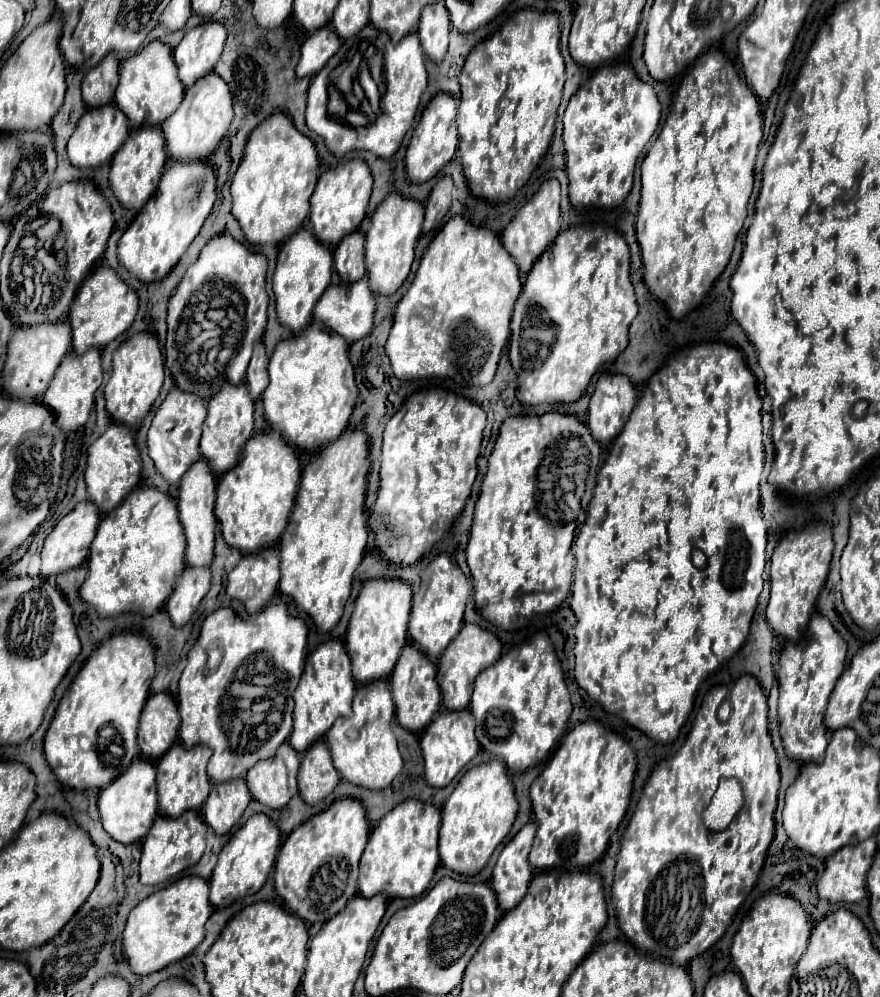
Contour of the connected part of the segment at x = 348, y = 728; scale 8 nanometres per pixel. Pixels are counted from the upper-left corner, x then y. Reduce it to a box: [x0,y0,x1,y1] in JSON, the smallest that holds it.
[326,682,402,790]

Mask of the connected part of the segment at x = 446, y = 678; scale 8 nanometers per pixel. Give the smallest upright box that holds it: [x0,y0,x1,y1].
[438,624,502,710]

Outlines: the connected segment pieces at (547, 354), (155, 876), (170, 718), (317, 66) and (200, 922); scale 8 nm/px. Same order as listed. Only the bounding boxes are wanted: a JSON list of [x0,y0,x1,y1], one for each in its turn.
[[508,226,638,406],[140,810,206,884],[138,692,178,760],[296,26,340,78],[122,876,212,976]]

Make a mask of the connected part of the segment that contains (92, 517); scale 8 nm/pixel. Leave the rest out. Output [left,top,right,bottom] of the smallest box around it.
[42,502,100,578]

